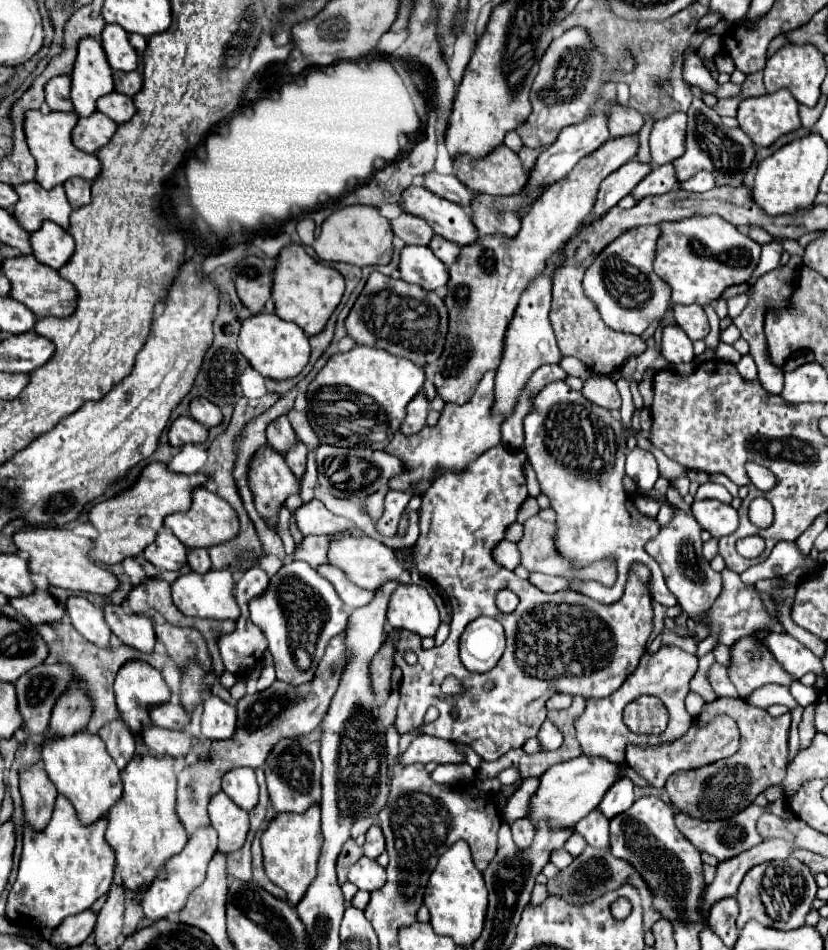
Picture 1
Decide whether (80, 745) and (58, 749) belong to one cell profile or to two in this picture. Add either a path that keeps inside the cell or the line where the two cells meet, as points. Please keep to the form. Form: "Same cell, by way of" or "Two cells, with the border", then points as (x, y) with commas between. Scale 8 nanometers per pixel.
Same cell, by way of (69, 746)

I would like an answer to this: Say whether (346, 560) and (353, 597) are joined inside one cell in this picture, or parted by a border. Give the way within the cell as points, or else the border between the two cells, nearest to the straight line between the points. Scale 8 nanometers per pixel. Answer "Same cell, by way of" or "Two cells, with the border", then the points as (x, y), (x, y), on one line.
Two cells, with the border (328, 563), (341, 569), (345, 576), (351, 582), (357, 584), (358, 587), (374, 591)

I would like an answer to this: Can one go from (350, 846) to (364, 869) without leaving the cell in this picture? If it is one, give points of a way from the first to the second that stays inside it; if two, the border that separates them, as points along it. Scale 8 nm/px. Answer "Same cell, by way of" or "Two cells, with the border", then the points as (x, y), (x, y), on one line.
Two cells, with the border (348, 881), (348, 873), (351, 869), (351, 866), (353, 866), (353, 864), (356, 864), (357, 860), (360, 860), (361, 856), (364, 855)

